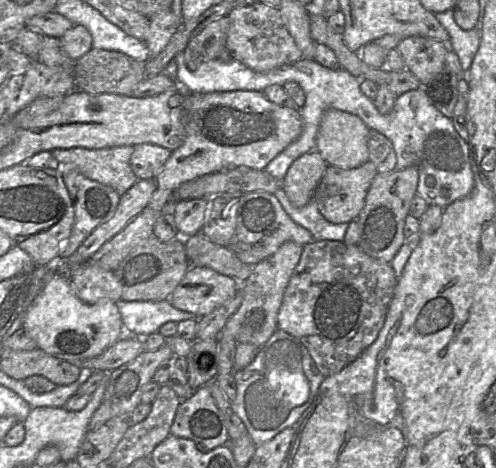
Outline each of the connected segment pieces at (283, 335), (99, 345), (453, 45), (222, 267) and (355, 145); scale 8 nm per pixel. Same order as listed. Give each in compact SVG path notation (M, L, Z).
M277 329L269 340L261 346L253 361L243 370L234 371L236 397L231 403L232 411L244 424L254 446L257 448L286 428L292 428L303 413L314 402L325 377L318 371L308 350L301 342L288 333Z
M57 273L50 276L27 309L22 328L35 340L39 349L75 365L101 355L125 335L116 302L101 300L87 304L75 295L64 274Z
M453 9L436 12L434 15L449 34L448 47L457 54L462 67L462 74L468 72L479 48L479 30L476 28L470 30L460 28L454 20Z
M201 233L184 239L184 248L190 266L204 266L233 278L242 284L251 274L252 267L243 263L228 247L218 246Z
M330 108L321 119L315 150L327 165L342 169L355 168L369 161L369 130L358 116Z

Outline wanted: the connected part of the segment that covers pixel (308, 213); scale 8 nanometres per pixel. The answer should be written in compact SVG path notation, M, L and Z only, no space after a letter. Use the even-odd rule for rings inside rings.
M278 188L274 196L287 215L311 233L313 241L343 241L348 223L334 224L327 221L312 200L303 207L295 207L282 188Z

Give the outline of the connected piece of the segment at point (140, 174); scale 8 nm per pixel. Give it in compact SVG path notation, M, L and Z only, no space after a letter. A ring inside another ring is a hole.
M152 144L133 147L130 167L138 180L154 179L162 170L172 151Z

